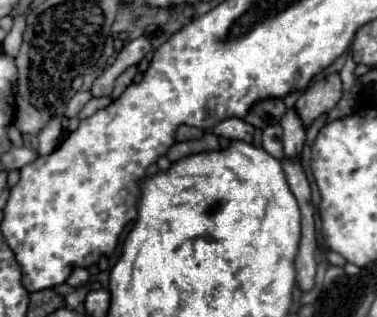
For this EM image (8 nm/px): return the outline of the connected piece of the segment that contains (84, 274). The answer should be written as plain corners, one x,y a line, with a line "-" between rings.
73,268
71,276
67,278
67,282
69,282
71,286
83,286
87,280
89,280
89,272
87,272
85,268

